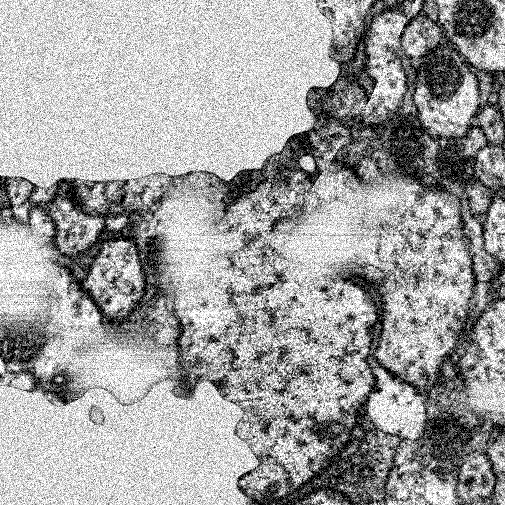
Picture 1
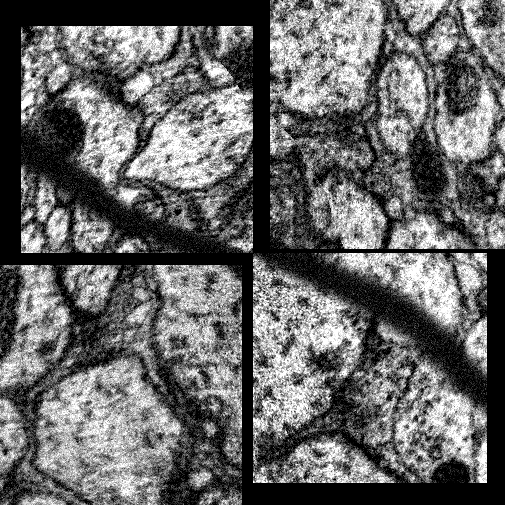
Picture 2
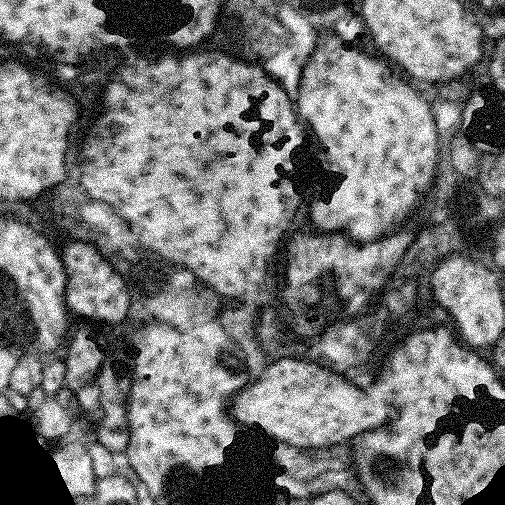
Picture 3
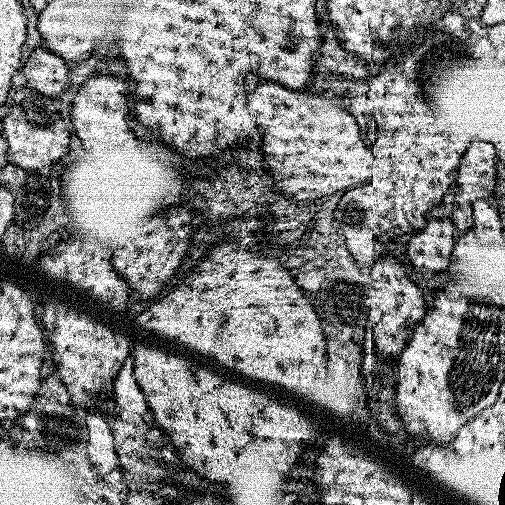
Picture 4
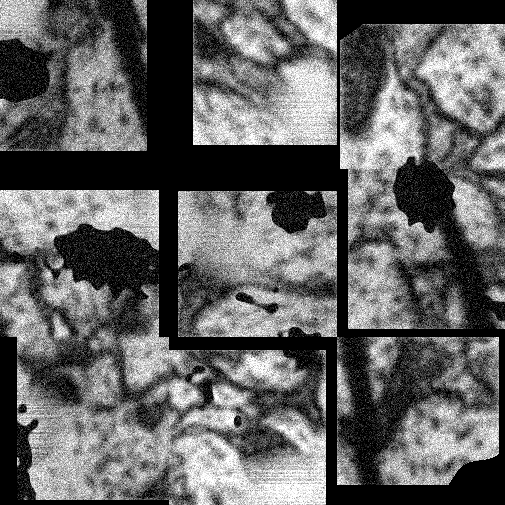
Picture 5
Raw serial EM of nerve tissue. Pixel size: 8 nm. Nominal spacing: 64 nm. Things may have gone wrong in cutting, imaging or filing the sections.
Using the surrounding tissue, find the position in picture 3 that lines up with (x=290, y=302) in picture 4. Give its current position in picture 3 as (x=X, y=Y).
(x=187, y=248)

